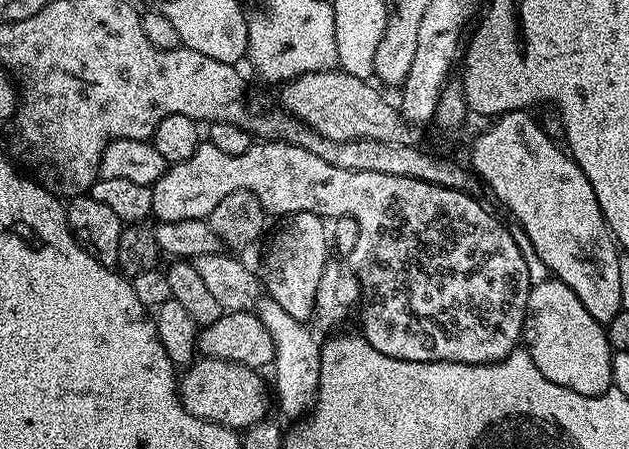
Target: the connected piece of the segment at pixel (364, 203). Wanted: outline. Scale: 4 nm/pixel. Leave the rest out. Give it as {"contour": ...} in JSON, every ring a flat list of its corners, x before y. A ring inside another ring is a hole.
{"contour":[[263,139,258,143,252,143,245,155,225,155,225,151,217,151,209,143,200,143,197,151,189,155,189,159,168,164,167,170,151,186,153,195,153,207,151,217,156,222,180,221,181,219,207,219,210,218,213,207,221,203,227,195,233,195,233,191,249,191,255,193,261,203,261,207,272,218,286,219,293,213,316,213,324,219,336,217,352,217,357,219,357,227,361,227,361,236,357,239,357,247,349,254,350,264,355,271,355,278,359,280,359,288,362,296,371,302,363,309,363,330,361,336,368,341,381,355,389,355,393,359,405,359,406,361,452,361,453,363,465,363,466,365,493,365,496,361,504,361,510,353,520,348,523,336,523,324,527,314,527,300,533,284,531,269,515,242,515,237,490,213,483,209,479,201,471,198,470,192,461,189,446,189,444,185,425,183,421,179,402,177,401,175,385,175,381,171,353,171,345,167,333,167,333,163,325,163,321,155,313,155,313,151,305,151,300,145,290,145,288,141,278,139]]}

